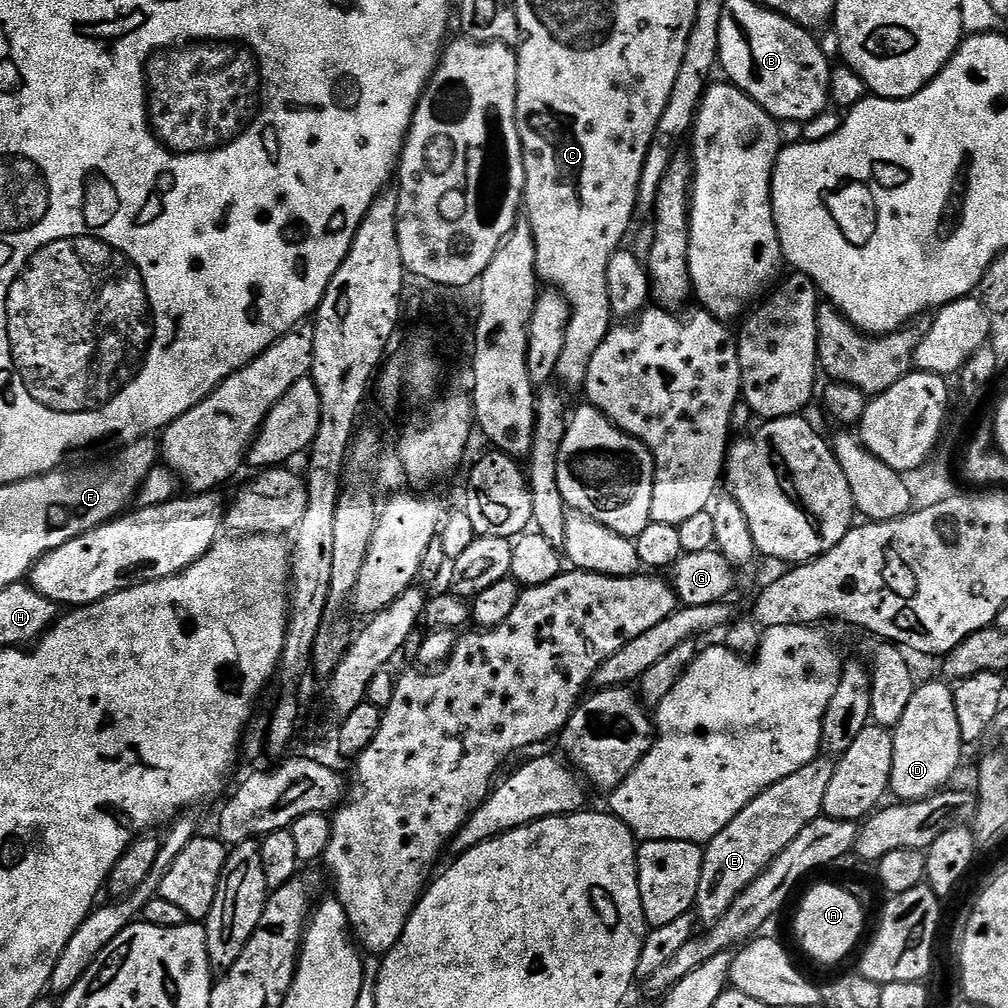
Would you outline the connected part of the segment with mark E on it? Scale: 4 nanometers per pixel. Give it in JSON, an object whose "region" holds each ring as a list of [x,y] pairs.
{"region":[[[817,758],[802,766],[802,770],[794,770],[790,778],[782,778],[782,782],[774,782],[774,786],[760,792],[754,802],[747,804],[713,840],[708,841],[694,909],[703,923],[705,920],[705,925],[711,926],[720,920],[733,902],[771,866],[774,858],[778,858],[810,822],[822,815],[826,790],[835,769],[835,759]]]}

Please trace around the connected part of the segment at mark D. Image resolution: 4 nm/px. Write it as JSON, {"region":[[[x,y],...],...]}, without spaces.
{"region":[[[921,683],[892,732],[894,762],[890,766],[888,786],[897,801],[925,800],[928,796],[936,795],[945,786],[951,785],[948,783],[952,775],[960,768],[960,755],[966,748],[958,730],[954,691],[947,683],[944,684]]]}

